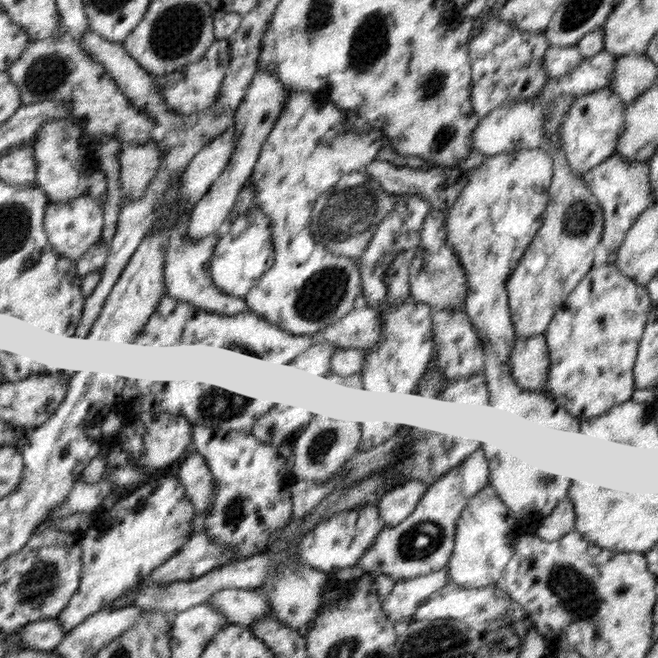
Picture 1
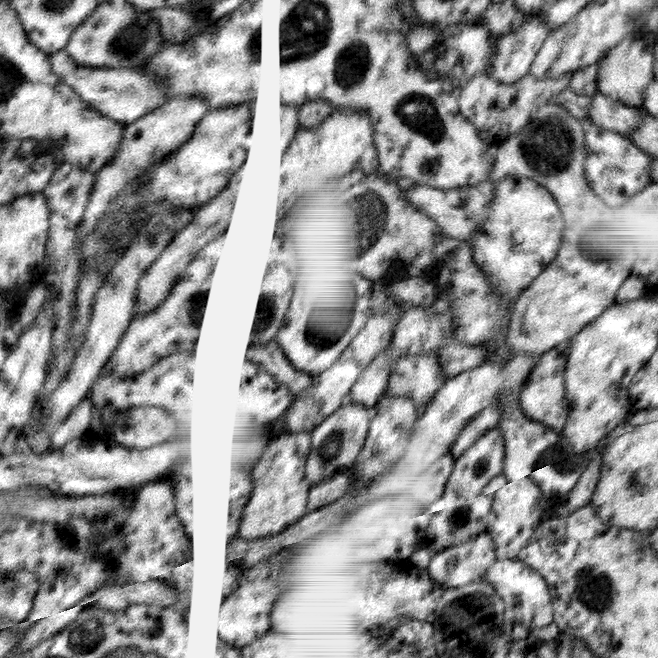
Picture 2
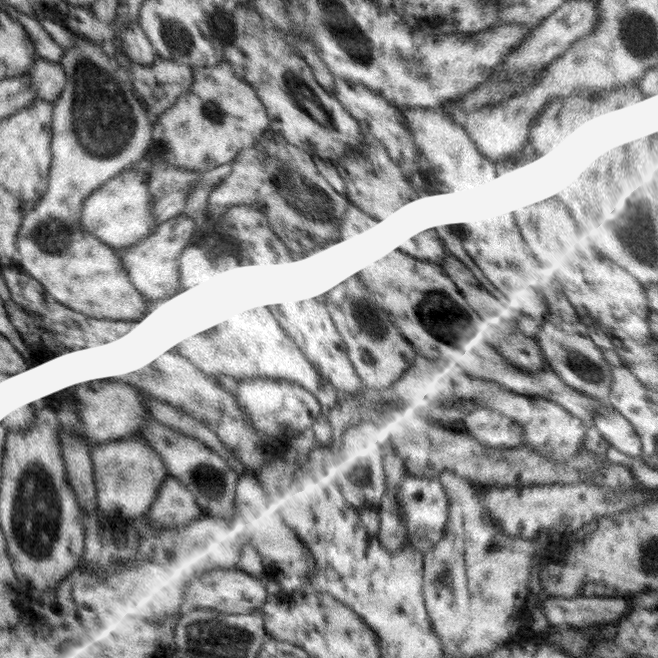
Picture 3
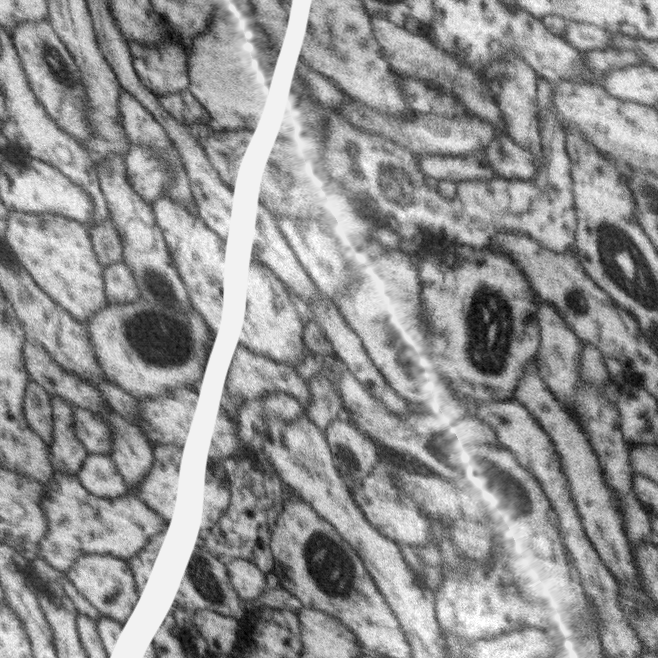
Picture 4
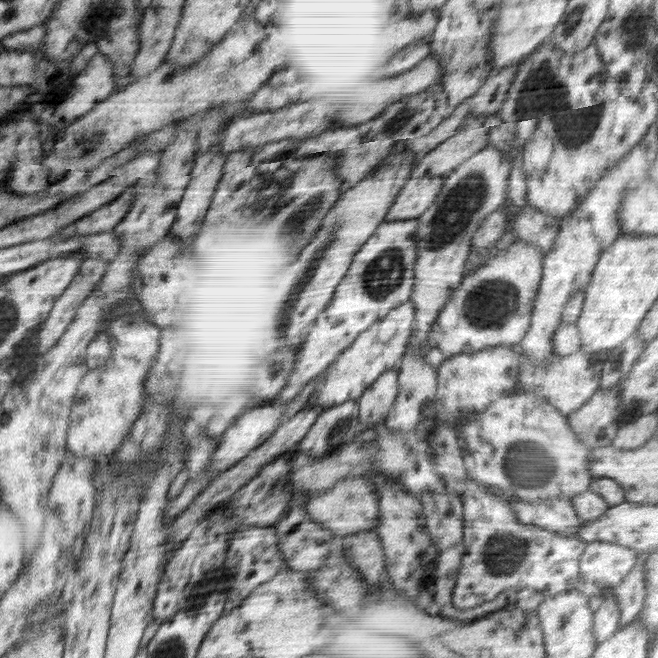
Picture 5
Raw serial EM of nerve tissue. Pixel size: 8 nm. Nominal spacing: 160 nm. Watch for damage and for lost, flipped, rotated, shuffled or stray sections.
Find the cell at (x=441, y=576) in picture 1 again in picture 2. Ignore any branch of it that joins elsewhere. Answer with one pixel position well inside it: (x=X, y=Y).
(x=462, y=564)

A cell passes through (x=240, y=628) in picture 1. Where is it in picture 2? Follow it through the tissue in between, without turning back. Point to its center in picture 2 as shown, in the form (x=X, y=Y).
(x=272, y=656)

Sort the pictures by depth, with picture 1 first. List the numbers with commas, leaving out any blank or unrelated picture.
1, 2, 3, 4, 5

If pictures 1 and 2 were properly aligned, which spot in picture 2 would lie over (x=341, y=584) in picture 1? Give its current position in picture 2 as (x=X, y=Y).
(x=381, y=565)

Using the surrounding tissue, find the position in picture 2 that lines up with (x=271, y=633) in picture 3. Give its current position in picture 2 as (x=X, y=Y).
(x=428, y=605)

